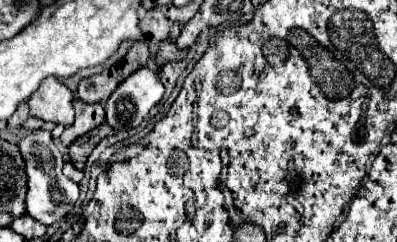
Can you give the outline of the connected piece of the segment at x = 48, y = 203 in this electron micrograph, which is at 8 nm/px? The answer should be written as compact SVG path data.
M30 131L24 135L18 143L24 165L26 165L26 175L28 175L28 193L26 193L26 211L30 217L38 219L44 225L52 225L58 219L66 217L72 209L74 203L78 201L78 185L70 181L62 173L62 153L54 145L52 133L50 131Z

